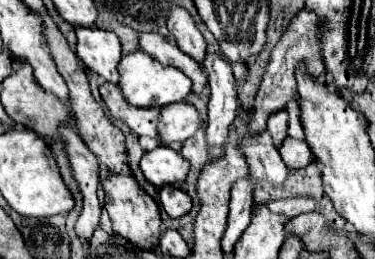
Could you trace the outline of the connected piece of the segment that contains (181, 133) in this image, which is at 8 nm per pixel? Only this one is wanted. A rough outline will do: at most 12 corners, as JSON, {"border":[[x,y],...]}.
{"border":[[189,102],[159,108],[161,142],[185,142],[199,128]]}

